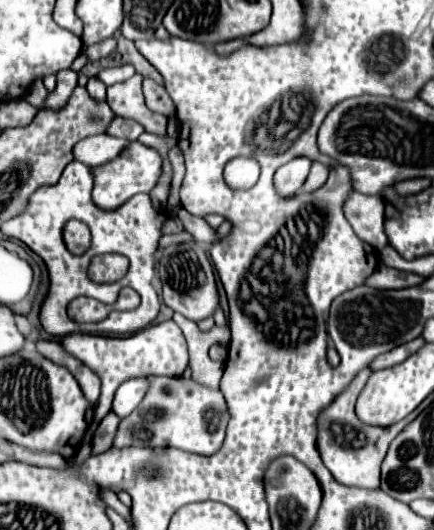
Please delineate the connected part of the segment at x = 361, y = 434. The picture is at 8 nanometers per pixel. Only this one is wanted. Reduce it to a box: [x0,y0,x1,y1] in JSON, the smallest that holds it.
[318,368,414,490]

